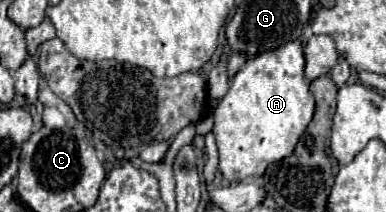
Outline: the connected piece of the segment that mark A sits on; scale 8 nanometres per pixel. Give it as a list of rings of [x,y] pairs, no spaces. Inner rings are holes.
[[[289,41],[279,49],[259,53],[237,71],[229,93],[219,101],[213,113],[213,133],[219,147],[219,171],[227,181],[259,177],[269,163],[293,153],[299,137],[313,119],[315,99],[309,93],[309,81],[303,75],[303,41]]]

